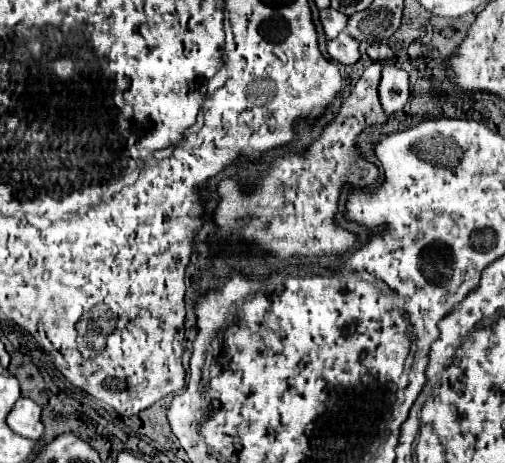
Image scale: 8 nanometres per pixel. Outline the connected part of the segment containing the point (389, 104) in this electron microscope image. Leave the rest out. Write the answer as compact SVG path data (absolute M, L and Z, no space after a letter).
M384 64L378 92L380 92L380 102L386 114L394 114L402 110L402 106L408 100L408 86L410 86L408 72L392 64Z

